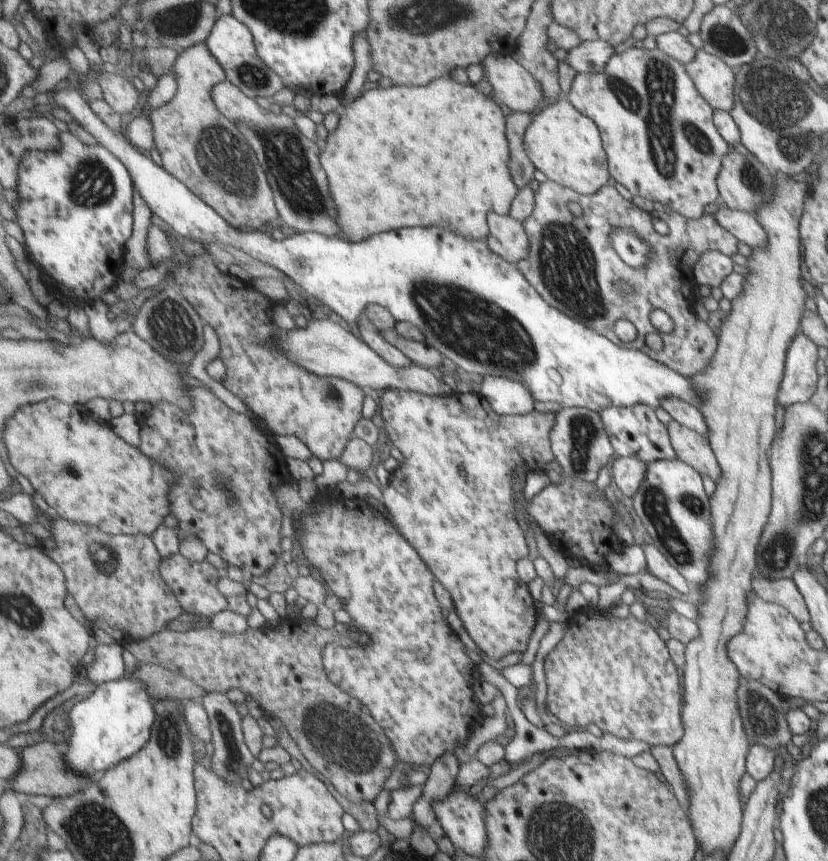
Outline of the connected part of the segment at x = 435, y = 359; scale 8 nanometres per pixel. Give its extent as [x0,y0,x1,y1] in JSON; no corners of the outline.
[379,328,446,370]

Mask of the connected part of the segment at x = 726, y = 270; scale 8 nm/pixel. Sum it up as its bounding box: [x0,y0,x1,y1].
[693,251,732,287]

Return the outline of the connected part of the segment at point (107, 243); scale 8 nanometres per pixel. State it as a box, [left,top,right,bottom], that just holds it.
[11,131,135,307]

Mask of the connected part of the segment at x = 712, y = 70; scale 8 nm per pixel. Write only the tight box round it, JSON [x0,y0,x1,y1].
[687,50,734,111]

